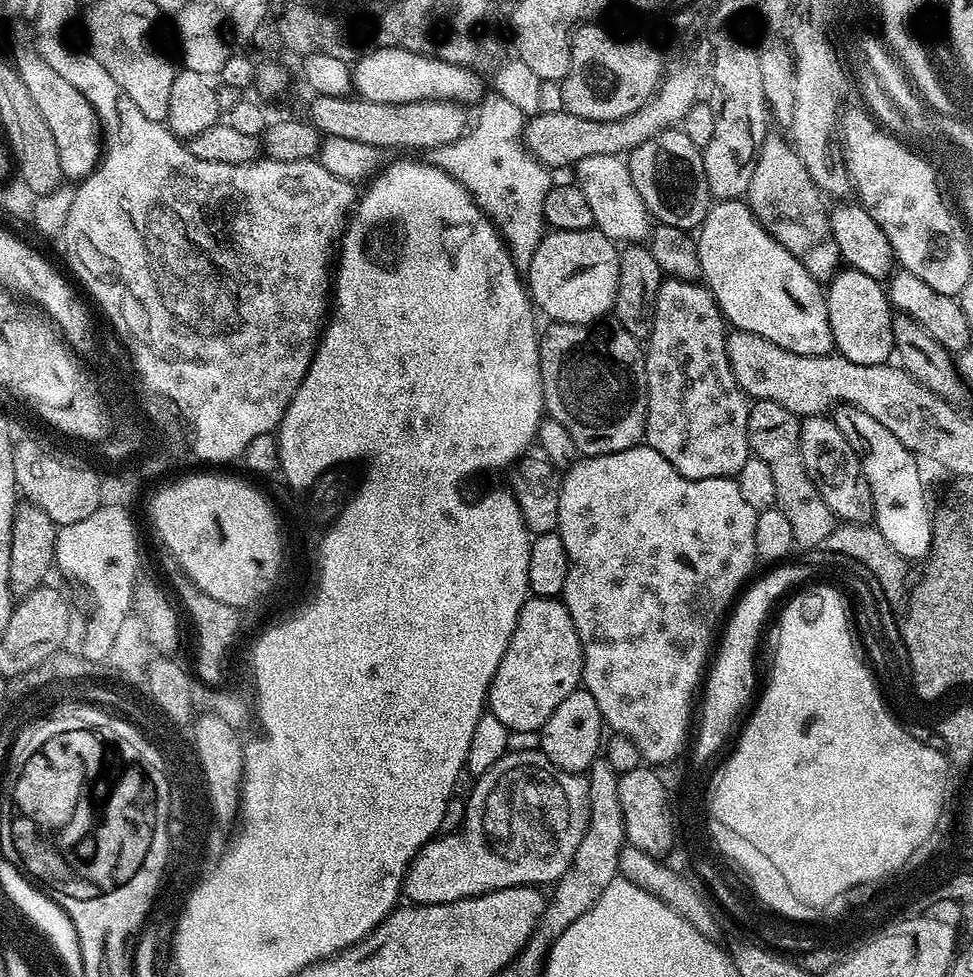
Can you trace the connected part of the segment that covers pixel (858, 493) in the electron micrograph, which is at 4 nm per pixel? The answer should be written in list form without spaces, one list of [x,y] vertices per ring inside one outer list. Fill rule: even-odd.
[[[805,416],[800,420],[800,449],[802,462],[806,466],[806,474],[814,482],[816,489],[822,494],[826,506],[830,506],[833,516],[837,521],[849,524],[866,524],[873,519],[872,495],[868,493],[867,484],[862,482],[860,463],[846,438],[842,438],[842,430],[838,430],[835,419],[823,416]]]

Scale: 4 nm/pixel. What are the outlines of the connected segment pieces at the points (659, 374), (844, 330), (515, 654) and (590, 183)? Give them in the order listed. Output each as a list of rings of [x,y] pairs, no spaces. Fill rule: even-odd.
[[[673,278],[661,279],[660,289],[656,295],[656,317],[652,323],[650,334],[646,337],[646,347],[644,348],[644,373],[646,374],[646,386],[648,387],[648,417],[644,423],[647,447],[658,450],[658,454],[662,454],[662,458],[666,458],[666,462],[670,462],[670,466],[674,466],[674,470],[686,477],[687,480],[722,478],[723,476],[735,477],[736,473],[742,470],[742,466],[746,466],[750,455],[748,446],[748,409],[750,400],[736,384],[734,374],[730,370],[730,362],[726,354],[726,321],[720,315],[716,300],[703,283]]]
[[[845,267],[826,284],[828,317],[835,351],[850,362],[882,364],[893,355],[896,343],[892,322],[894,309],[888,302],[885,285],[858,270]]]
[[[532,596],[518,614],[510,646],[506,646],[506,654],[502,654],[502,662],[488,688],[486,704],[490,715],[498,718],[509,733],[539,733],[556,707],[581,687],[583,674],[584,659],[578,630],[574,630],[574,622],[563,599]]]
[[[619,155],[582,158],[574,165],[576,187],[586,194],[586,203],[594,213],[594,227],[606,234],[613,242],[639,244],[647,241],[654,224],[648,215],[642,194],[634,187],[627,163]]]

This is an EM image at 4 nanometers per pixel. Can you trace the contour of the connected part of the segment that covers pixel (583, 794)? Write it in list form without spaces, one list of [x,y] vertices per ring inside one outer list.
[[[539,749],[507,752],[479,777],[465,801],[464,820],[456,832],[464,840],[464,888],[472,884],[472,895],[496,889],[554,884],[570,866],[588,825],[588,777],[554,766]]]

